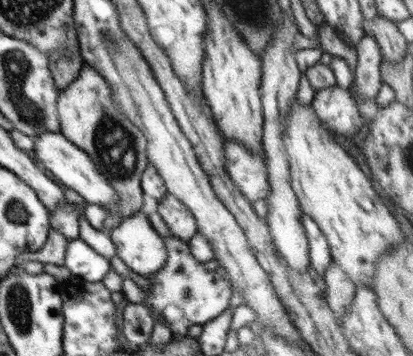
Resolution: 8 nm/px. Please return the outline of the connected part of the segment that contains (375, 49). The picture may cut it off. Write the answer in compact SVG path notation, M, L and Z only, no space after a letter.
M364 34L356 46L358 53L357 66L355 67L355 78L351 86L358 94L357 99L362 101L375 100L383 85L380 67L384 57L375 36Z

